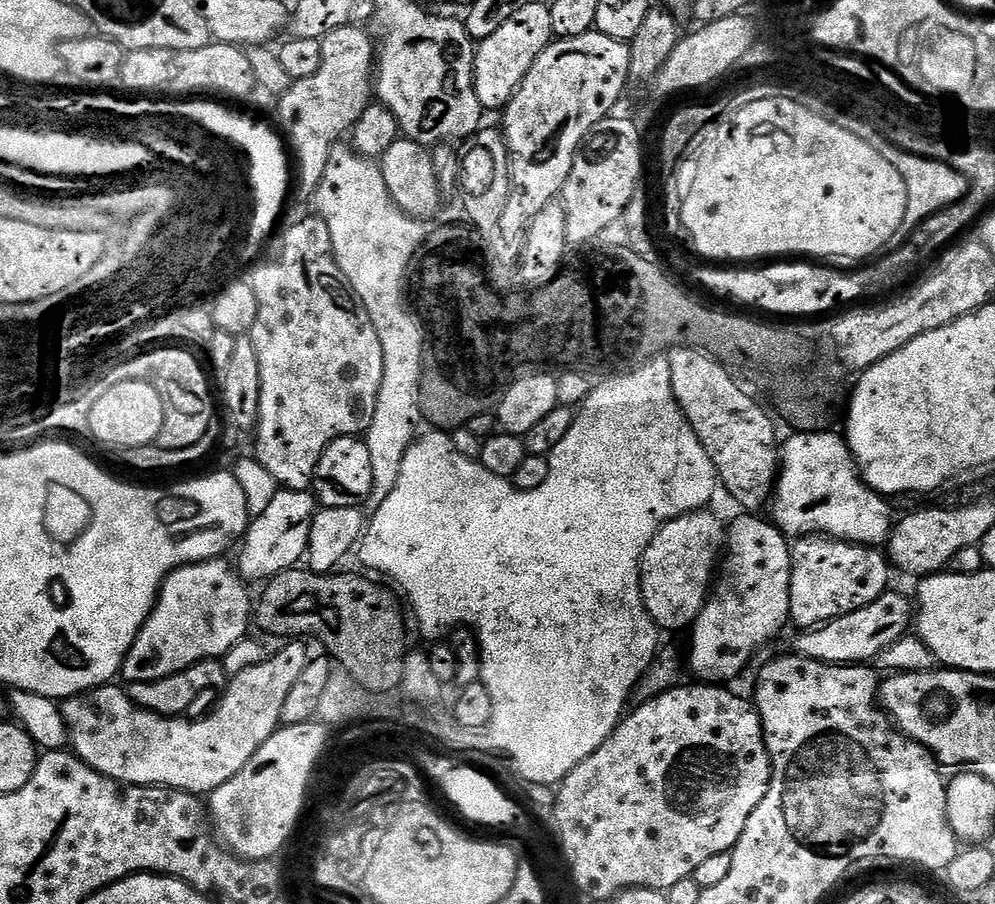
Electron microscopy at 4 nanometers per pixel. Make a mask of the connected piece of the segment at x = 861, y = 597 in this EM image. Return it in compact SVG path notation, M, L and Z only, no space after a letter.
M800 538L795 541L792 548L792 573L790 574L790 620L794 625L797 624L797 629L811 630L819 625L828 623L829 620L850 614L854 610L858 610L862 606L866 606L870 602L874 602L883 592L889 591L888 584L888 568L890 569L889 561L886 559L883 551L866 548L863 544L848 544L845 540L834 540L831 538Z

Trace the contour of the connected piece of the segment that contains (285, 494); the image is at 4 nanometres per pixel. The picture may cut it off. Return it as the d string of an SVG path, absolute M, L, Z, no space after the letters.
M293 488L278 490L270 506L262 514L252 516L248 530L242 537L238 571L245 581L267 582L280 572L291 572L305 559L308 551L311 522L318 511L318 501L311 491L299 492Z

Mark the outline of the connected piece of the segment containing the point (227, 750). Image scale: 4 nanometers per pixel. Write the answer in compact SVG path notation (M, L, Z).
M288 642L285 648L273 651L266 662L242 670L242 674L231 677L230 683L223 689L224 701L209 716L201 720L159 716L156 712L138 706L130 699L123 687L116 688L115 683L92 688L88 692L79 692L77 696L63 701L64 727L68 730L68 742L71 751L103 776L119 780L122 784L143 784L153 788L177 788L179 792L193 794L211 794L215 788L227 784L250 758L281 727L282 706L298 674L306 670L310 659L304 642Z

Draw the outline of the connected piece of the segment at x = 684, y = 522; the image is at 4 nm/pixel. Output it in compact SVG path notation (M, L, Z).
M712 510L676 516L654 534L640 560L640 589L646 610L657 629L669 628L672 632L679 628L691 629L710 595L725 544L725 521L720 521Z

